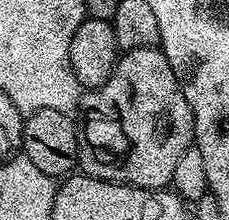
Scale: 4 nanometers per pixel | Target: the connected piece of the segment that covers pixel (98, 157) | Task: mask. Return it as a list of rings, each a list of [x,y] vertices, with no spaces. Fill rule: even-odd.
[[[159,46],[139,47],[123,52],[117,58],[116,67],[101,87],[83,92],[78,108],[78,130],[80,133],[79,170],[95,179],[111,183],[125,183],[131,187],[164,189],[174,177],[174,165],[178,157],[193,146],[192,110],[180,88],[170,61]]]

